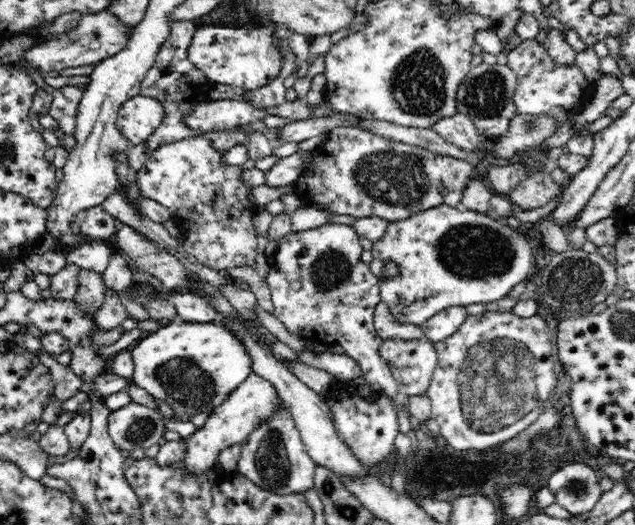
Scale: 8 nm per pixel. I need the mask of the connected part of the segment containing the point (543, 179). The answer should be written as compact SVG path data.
M562 145L549 151L543 171L532 172L525 178L507 198L518 208L519 212L534 210L547 205L551 200L559 199L561 187L551 178L551 172L556 169L561 155L569 153L568 148Z

